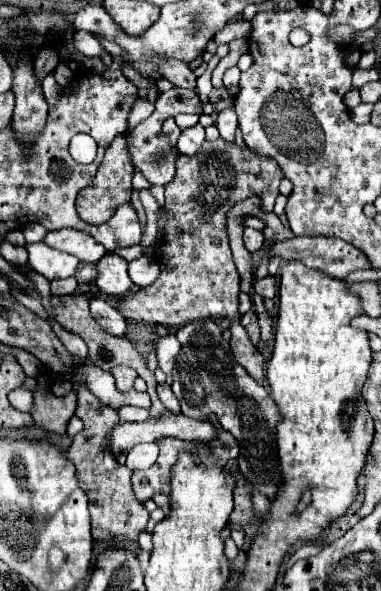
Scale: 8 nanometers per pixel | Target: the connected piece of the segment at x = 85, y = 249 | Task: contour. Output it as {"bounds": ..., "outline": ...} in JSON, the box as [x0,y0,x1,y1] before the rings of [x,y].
{"bounds":[43,230,105,262],"outline":[[[55,230],[49,232],[43,242],[55,250],[63,250],[69,252],[73,256],[77,256],[83,262],[99,262],[105,256],[105,248],[103,244],[95,242],[91,236],[79,232],[79,230]]]}

